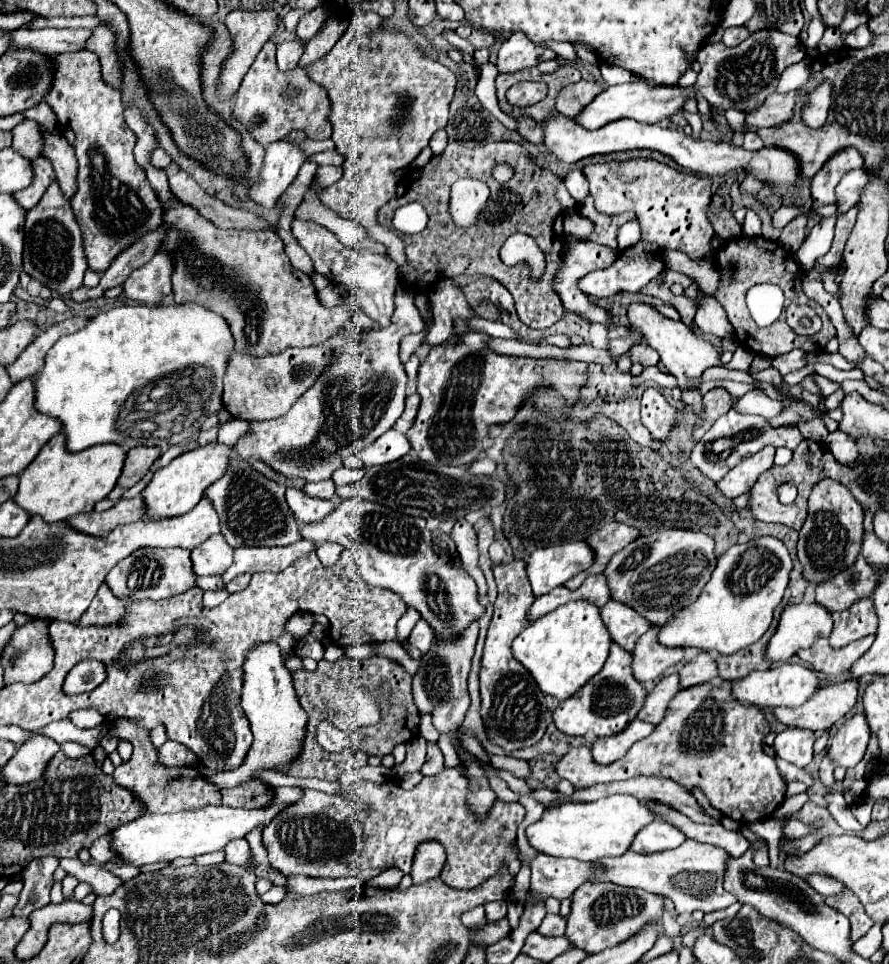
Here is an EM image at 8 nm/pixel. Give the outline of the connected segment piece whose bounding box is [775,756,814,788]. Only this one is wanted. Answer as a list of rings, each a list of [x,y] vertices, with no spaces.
[[[776,756],[775,759],[778,769],[787,783],[792,781],[800,781],[805,783],[809,788],[813,785],[814,777],[805,771],[805,769],[795,767],[795,765],[781,759],[780,757]]]

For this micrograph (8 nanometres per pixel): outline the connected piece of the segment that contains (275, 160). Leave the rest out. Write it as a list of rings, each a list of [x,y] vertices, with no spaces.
[[[291,133],[291,137],[285,137],[283,141],[271,143],[267,147],[259,181],[249,189],[249,197],[255,203],[271,209],[283,195],[283,191],[295,181],[299,167],[307,159],[303,151],[295,147],[295,143],[303,139],[303,133]]]

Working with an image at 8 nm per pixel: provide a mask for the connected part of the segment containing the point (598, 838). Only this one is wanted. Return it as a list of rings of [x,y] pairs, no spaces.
[[[611,795],[593,803],[563,803],[549,809],[537,823],[527,827],[525,835],[529,845],[543,855],[595,861],[601,857],[623,855],[629,849],[635,833],[639,833],[639,829],[651,821],[653,813],[647,809],[647,805],[635,801],[635,797]]]

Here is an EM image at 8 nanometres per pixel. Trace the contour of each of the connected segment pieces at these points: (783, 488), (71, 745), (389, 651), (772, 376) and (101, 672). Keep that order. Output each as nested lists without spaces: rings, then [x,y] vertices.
[[[783,483],[777,487],[777,497],[781,503],[791,503],[797,497],[797,487],[793,483]]]
[[[71,741],[61,744],[60,750],[72,759],[76,759],[91,753],[89,748]]]
[[[381,643],[381,645],[375,647],[375,655],[377,657],[387,657],[391,661],[397,661],[409,675],[417,673],[419,661],[417,659],[411,659],[409,653],[403,649],[401,643]]]
[[[773,367],[763,369],[763,371],[757,371],[757,373],[751,373],[751,377],[757,379],[757,381],[767,381],[767,383],[771,383],[771,385],[781,383],[781,373],[779,373],[777,369],[773,369]]]
[[[85,659],[69,671],[63,689],[67,695],[87,693],[87,691],[93,691],[95,687],[99,687],[105,679],[107,679],[105,665],[97,659]]]

